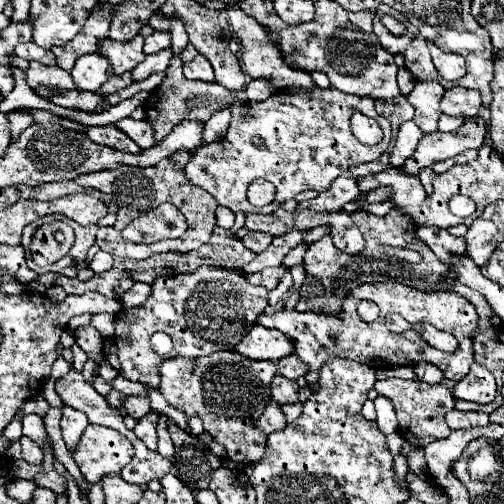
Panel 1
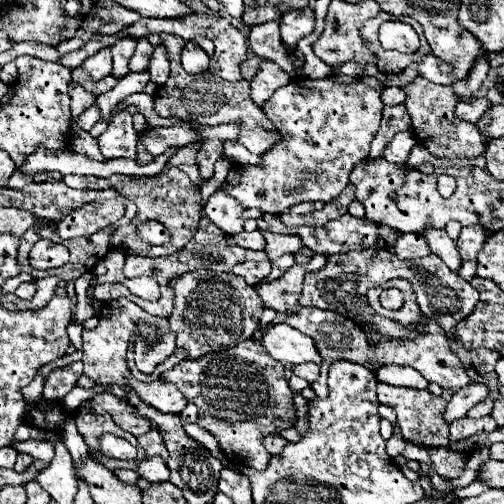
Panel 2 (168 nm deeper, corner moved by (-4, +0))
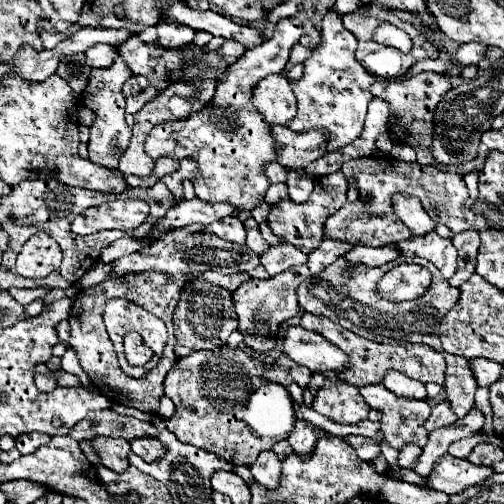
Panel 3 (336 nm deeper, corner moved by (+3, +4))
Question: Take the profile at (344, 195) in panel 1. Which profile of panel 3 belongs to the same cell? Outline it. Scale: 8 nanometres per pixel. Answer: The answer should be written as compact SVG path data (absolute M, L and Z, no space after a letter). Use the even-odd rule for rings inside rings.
M342 172L318 176L314 180L314 192L308 198L308 202L294 204L292 200L280 200L278 204L272 206L272 210L268 214L268 226L272 228L272 232L276 236L284 238L286 244L300 248L304 254L310 254L314 248L320 246L320 242L324 238L322 228L324 228L326 218L332 216L338 208L342 208L346 204L346 190L348 190L348 182Z

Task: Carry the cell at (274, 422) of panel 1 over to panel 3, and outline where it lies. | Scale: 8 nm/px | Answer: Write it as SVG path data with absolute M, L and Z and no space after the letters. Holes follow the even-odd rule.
M274 450L260 452L258 460L250 466L252 476L266 488L276 488L280 482L280 460Z

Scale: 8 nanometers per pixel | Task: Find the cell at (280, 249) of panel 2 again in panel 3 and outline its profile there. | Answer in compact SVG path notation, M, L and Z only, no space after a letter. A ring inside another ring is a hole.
M248 218L248 220L244 222L244 226L246 226L246 230L248 230L246 246L248 246L252 252L256 252L256 254L264 254L264 252L268 252L270 244L262 238L262 232L260 232L260 228L258 228L258 222L256 222L254 218Z

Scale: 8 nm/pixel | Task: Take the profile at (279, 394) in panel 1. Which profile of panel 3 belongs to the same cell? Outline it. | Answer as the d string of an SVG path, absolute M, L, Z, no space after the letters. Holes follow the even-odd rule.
M298 420L294 430L288 436L288 442L292 444L292 450L300 456L308 456L314 450L316 444L316 434L314 428L306 420Z

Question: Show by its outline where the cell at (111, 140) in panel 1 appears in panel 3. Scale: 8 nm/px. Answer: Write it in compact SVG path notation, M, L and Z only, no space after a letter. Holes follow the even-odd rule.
M118 54L112 68L100 68L90 72L88 88L82 94L84 106L92 108L96 112L96 120L90 126L90 142L88 142L88 154L94 164L106 166L106 168L116 168L120 162L122 152L128 148L132 130L128 128L125 120L126 97L122 94L122 84L132 76L130 68L124 64L122 56Z

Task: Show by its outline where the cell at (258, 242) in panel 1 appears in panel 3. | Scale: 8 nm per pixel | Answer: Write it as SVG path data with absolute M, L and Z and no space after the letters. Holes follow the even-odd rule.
M226 216L226 218L218 220L218 222L214 222L214 224L210 226L210 230L212 230L216 236L220 236L220 238L224 238L224 240L228 240L228 242L244 244L244 240L246 240L244 224L242 224L236 216Z

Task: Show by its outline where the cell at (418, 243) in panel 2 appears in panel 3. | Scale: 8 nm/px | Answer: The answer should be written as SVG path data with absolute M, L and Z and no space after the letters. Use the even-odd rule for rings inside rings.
M388 244L388 246L380 246L380 248L368 248L368 246L354 246L346 258L352 262L362 262L366 266L382 266L386 262L398 260L402 256L400 248L396 248L396 244Z

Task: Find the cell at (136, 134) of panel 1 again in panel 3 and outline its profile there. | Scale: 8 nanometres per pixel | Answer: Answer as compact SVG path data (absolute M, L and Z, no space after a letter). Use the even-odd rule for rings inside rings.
M290 16L280 20L270 40L246 50L246 54L238 58L232 68L228 68L224 80L218 82L212 102L204 110L184 120L154 126L144 144L146 154L154 160L160 156L170 156L176 160L184 160L188 156L194 158L200 166L200 178L194 180L194 188L196 196L204 202L232 204L236 210L234 214L260 206L264 202L264 192L270 186L268 178L262 174L262 164L274 160L278 144L268 132L268 122L262 120L262 116L250 104L250 92L264 76L284 70L290 48L302 34L304 28L300 18Z

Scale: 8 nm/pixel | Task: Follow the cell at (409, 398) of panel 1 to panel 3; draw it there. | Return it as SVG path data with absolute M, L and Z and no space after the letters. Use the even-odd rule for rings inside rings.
M368 384L368 386L362 386L360 388L360 394L370 404L370 408L376 408L376 410L382 412L382 426L380 426L380 430L384 432L384 438L386 438L386 442L392 448L402 448L408 442L414 442L418 446L424 446L426 444L428 430L424 428L424 422L430 416L430 410L432 410L426 400L414 400L414 398L408 400L408 398L396 396L384 384Z

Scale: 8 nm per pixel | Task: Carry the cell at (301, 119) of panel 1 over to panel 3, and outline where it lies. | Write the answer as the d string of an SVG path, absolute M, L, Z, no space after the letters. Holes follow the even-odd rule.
M328 10L322 20L322 42L314 48L312 56L304 62L304 74L298 80L290 80L290 88L298 100L298 112L290 120L288 128L294 132L306 132L312 128L324 128L328 132L328 152L342 150L360 138L366 118L366 106L372 98L370 86L376 78L360 66L354 56L356 38L342 24L342 18Z

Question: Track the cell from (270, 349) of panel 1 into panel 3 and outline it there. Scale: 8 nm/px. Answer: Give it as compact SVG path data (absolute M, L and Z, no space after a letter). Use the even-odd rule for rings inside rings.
M290 326L286 330L284 354L296 364L310 368L312 372L326 372L326 370L340 372L348 368L348 358L338 346L334 346L320 334L304 330L300 326Z

